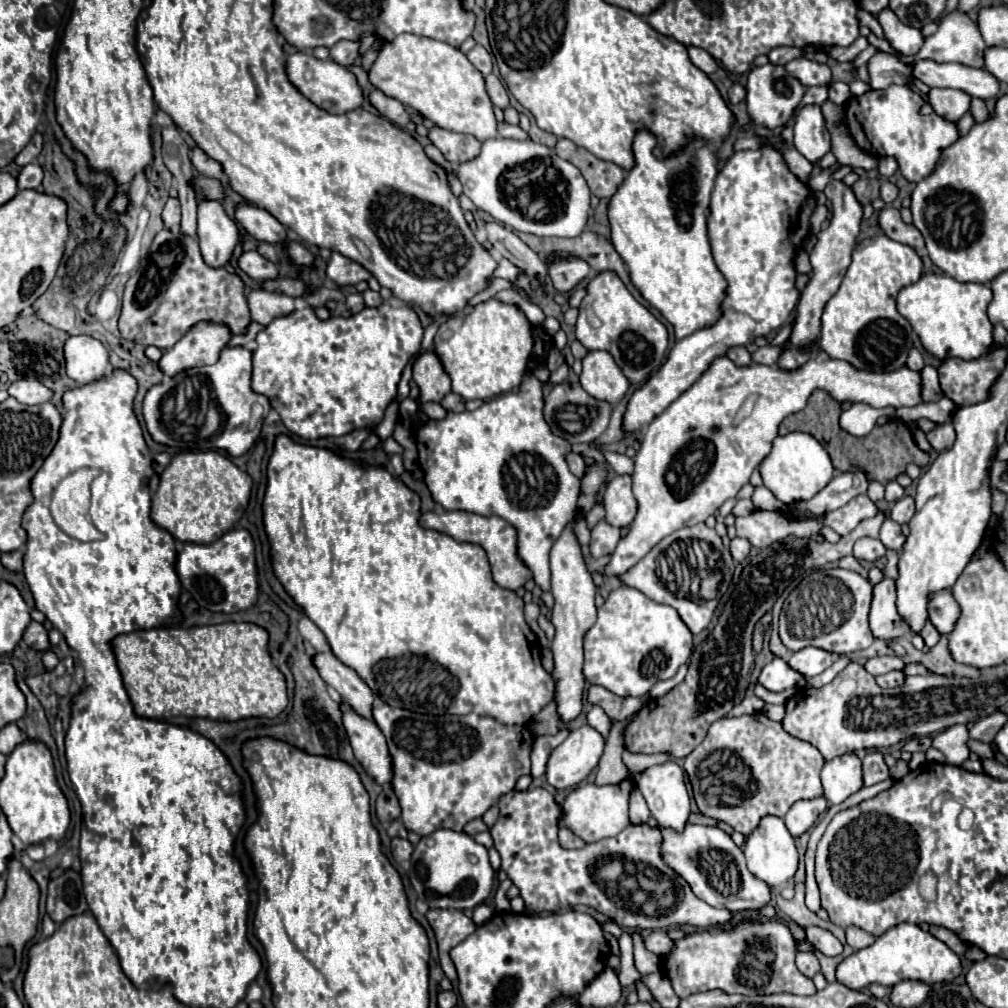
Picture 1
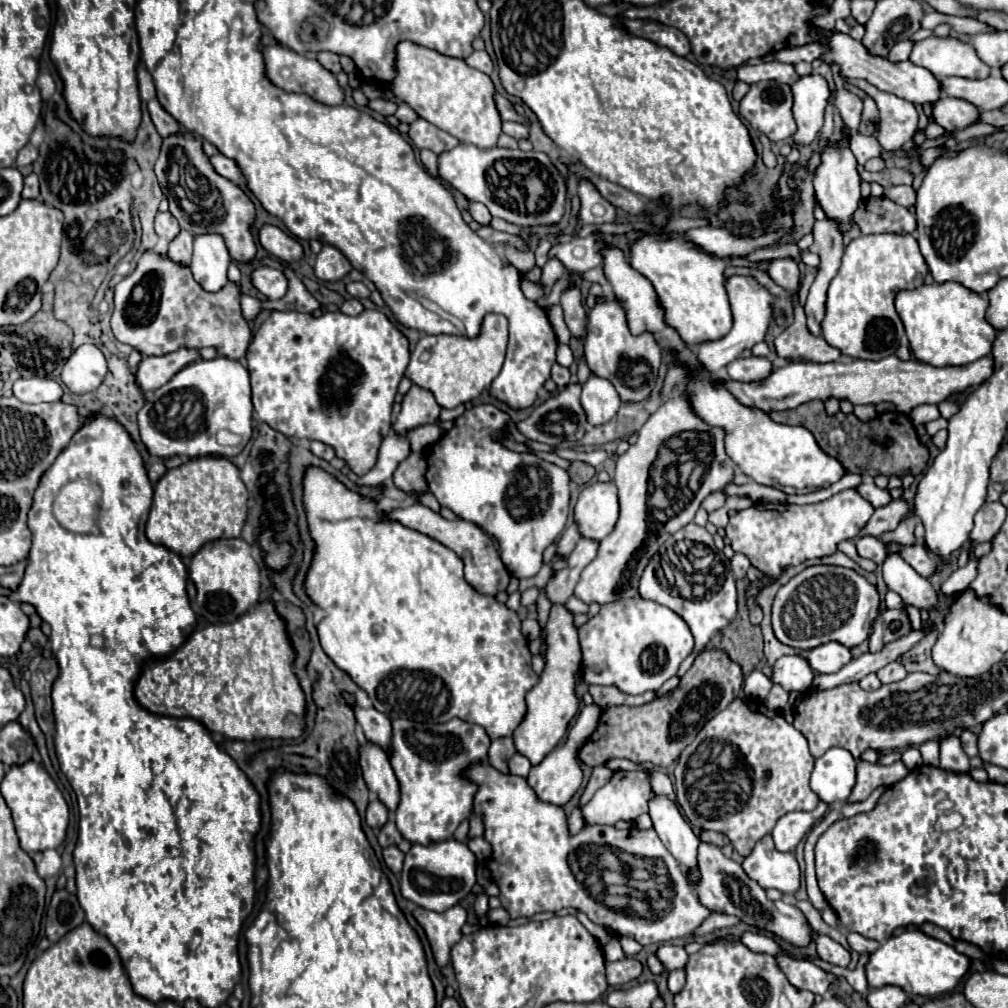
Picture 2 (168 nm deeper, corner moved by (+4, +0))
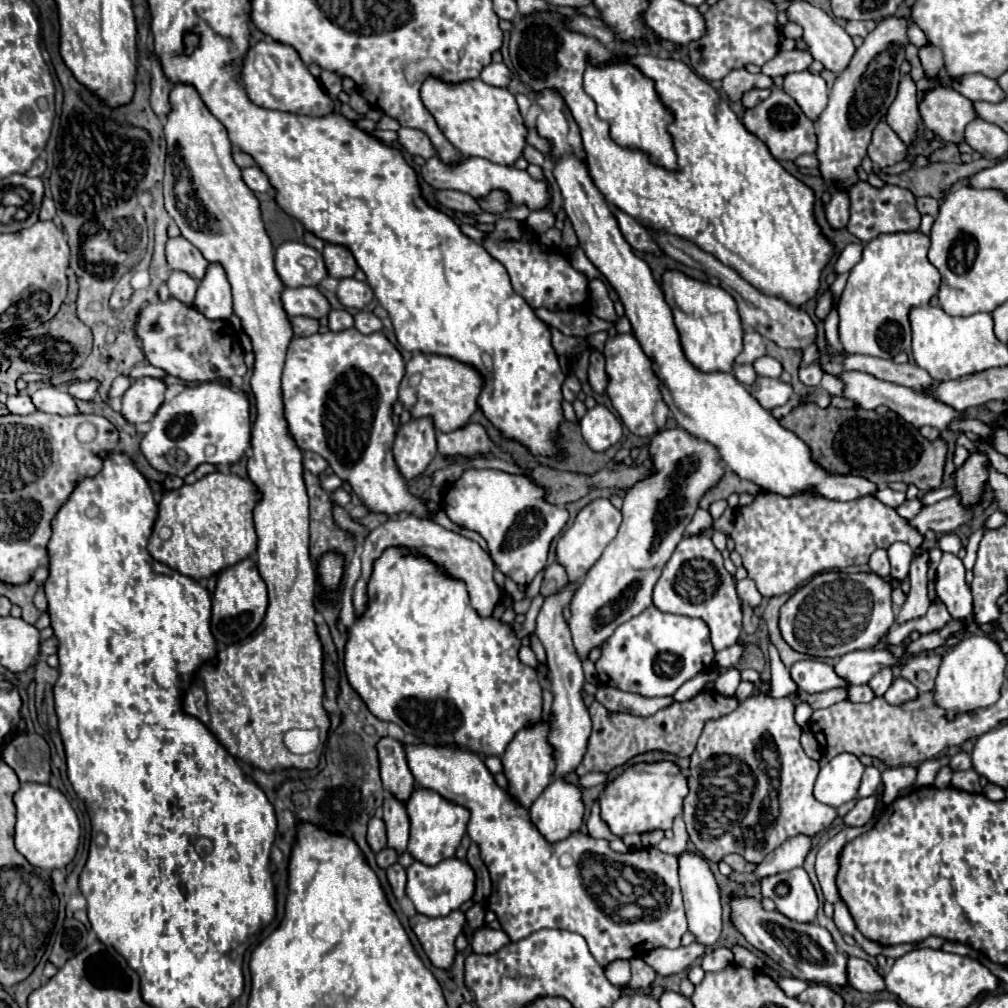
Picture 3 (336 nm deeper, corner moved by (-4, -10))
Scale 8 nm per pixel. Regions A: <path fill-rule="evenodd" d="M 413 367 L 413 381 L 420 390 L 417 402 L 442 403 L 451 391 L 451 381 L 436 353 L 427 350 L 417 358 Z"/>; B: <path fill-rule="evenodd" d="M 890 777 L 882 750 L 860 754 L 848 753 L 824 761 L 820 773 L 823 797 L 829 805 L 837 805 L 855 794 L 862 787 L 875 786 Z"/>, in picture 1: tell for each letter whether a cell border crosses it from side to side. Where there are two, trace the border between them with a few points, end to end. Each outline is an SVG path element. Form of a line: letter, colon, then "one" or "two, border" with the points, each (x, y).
A: one
B: two, border (861, 756), (861, 771), (863, 786)

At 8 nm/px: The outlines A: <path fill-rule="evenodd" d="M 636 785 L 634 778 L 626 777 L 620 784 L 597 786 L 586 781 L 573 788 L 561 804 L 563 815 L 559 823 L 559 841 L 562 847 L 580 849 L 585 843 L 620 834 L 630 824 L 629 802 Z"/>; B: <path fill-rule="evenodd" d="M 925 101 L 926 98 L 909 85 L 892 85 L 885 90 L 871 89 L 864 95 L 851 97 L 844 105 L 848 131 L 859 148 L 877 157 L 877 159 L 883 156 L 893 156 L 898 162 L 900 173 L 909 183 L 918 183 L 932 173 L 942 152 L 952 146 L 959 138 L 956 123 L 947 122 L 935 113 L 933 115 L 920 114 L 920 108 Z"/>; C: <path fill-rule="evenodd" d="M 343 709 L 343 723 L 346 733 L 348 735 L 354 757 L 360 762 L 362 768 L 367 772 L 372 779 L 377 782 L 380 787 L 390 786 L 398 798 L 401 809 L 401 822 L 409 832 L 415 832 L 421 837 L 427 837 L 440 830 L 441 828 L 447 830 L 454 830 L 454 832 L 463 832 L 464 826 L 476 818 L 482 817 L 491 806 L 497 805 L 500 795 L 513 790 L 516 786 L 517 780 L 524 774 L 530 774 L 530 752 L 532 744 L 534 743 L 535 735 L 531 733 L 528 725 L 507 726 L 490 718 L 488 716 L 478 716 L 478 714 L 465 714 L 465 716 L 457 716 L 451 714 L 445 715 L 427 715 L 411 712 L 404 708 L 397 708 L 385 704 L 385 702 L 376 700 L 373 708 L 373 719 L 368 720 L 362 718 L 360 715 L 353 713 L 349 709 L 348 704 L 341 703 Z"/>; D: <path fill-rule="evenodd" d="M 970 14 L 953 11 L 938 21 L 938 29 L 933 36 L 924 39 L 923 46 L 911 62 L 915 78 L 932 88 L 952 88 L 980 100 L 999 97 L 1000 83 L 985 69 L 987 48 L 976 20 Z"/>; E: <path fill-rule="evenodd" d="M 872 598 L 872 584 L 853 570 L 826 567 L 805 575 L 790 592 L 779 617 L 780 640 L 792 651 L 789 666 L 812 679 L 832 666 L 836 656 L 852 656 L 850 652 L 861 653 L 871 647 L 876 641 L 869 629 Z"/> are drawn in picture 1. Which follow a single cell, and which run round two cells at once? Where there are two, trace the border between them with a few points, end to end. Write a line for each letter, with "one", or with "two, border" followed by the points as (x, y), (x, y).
A: two, border (560, 826), (566, 825), (569, 827), (584, 843)
B: one
C: two, border (373, 718), (373, 721), (385, 737), (387, 748), (391, 755), (392, 779), (390, 785)
D: two, border (915, 59), (932, 60), (939, 63), (957, 62), (984, 69)
E: two, border (792, 653), (803, 647), (814, 646), (828, 649), (836, 655)

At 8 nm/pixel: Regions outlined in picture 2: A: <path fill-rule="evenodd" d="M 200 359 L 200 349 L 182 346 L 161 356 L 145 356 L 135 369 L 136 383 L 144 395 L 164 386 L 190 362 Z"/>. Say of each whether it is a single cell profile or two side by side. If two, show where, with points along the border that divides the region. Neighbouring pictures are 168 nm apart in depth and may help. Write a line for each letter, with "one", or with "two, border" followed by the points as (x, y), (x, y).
A: one

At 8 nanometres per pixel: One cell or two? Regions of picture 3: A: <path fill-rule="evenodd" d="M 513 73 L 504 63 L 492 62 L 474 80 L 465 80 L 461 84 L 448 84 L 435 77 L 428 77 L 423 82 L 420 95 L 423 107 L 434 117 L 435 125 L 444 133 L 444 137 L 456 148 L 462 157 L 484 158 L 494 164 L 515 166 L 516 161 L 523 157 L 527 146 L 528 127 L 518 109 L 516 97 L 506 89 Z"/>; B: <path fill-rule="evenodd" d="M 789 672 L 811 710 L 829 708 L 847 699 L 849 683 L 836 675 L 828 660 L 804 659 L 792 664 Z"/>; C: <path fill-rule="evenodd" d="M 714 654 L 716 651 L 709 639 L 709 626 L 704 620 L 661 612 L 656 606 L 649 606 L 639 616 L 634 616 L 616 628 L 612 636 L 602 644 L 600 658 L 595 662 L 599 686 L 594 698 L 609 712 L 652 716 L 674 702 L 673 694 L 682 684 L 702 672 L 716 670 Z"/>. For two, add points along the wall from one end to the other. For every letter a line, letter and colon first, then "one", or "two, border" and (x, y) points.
A: two, border (480, 77), (485, 83), (505, 88)
B: two, border (846, 687), (834, 687), (824, 691), (805, 692), (803, 694)
C: two, border (599, 685), (618, 687), (625, 691), (640, 693), (649, 697), (664, 695), (672, 697)

